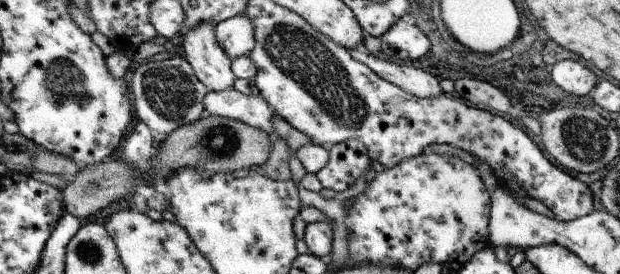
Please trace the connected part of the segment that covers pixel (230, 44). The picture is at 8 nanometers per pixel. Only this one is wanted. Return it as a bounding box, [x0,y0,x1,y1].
[217,16,256,60]

